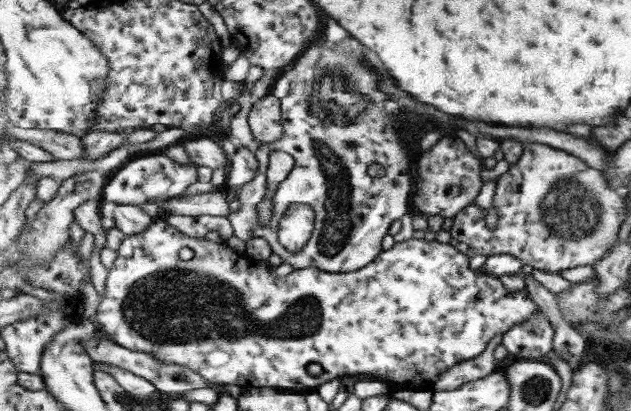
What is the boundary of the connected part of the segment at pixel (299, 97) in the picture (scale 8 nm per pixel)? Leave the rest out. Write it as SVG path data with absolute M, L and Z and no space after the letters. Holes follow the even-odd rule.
M323 35L320 39L317 39L306 51L299 56L298 59L295 59L293 62L293 67L297 73L296 77L291 82L290 92L286 97L282 98L282 109L284 112L284 120L286 125L286 134L283 135L281 140L278 140L274 143L264 143L262 147L256 151L258 154L259 160L261 161L261 168L257 173L257 177L253 182L249 182L246 186L242 187L240 199L239 201L242 204L240 211L232 213L228 219L232 222L232 226L236 231L236 236L243 241L250 241L252 238L256 236L261 236L271 242L271 246L273 246L273 252L279 255L285 264L292 265L295 269L303 269L303 268L311 268L311 267L319 267L321 270L327 272L334 273L350 273L361 270L362 268L369 267L371 264L375 263L379 256L382 256L383 252L383 242L385 242L385 236L389 234L389 230L391 230L391 226L397 222L397 220L401 221L401 218L405 216L405 214L409 213L409 210L412 209L412 199L415 194L416 184L415 184L415 164L416 157L418 155L416 153L419 152L418 147L416 147L416 143L408 141L404 130L406 130L406 124L404 120L395 115L395 113L407 113L403 110L399 110L395 107L395 100L388 92L385 92L382 89L382 74L367 60L364 59L364 53L369 55L371 50L369 48L365 48L365 46L361 46L359 44L359 40L355 42L357 38L350 36L344 38L340 41L331 43L327 40L327 36ZM275 151L287 151L289 154L292 154L296 158L296 165L291 172L291 175L285 182L279 186L275 196L273 196L273 216L271 217L271 222L269 222L266 226L261 226L261 222L259 222L259 212L257 212L257 206L265 200L265 196L267 196L267 192L269 192L269 184L268 184L268 175L271 164L271 155L272 152ZM379 163L381 164L385 170L386 174L383 178L373 178L371 174L369 174L369 168L371 168L371 164ZM296 203L307 203L315 210L317 213L317 222L316 222L316 230L314 232L313 238L311 238L311 242L309 242L307 248L305 250L301 250L299 254L293 254L293 252L289 252L283 244L281 244L280 240L280 231L281 231L281 222L285 217L285 214L291 209L292 205Z

